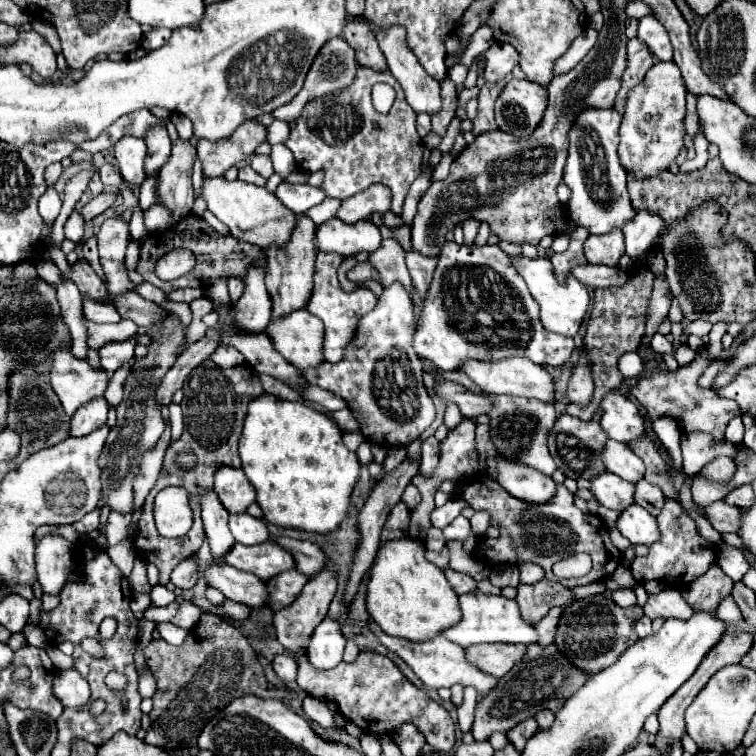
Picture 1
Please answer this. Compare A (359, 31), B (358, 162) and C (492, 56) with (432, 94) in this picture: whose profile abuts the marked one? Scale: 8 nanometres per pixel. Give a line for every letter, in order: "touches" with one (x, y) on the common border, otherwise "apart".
A: touches (379, 45)
B: touches (402, 91)
C: apart

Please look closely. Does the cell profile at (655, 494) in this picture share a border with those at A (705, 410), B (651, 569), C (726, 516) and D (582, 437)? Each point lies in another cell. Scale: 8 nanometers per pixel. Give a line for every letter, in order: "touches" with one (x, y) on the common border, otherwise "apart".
A: apart
B: touches (663, 508)
C: apart
D: apart

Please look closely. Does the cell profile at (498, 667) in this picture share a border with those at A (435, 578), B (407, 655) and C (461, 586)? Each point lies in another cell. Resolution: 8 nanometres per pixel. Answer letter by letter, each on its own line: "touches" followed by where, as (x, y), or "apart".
A: apart
B: touches (478, 667)
C: apart

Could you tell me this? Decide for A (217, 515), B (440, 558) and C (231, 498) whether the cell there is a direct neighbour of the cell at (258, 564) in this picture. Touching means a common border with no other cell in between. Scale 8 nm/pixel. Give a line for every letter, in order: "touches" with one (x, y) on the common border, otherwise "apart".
A: touches (227, 553)
B: apart
C: apart

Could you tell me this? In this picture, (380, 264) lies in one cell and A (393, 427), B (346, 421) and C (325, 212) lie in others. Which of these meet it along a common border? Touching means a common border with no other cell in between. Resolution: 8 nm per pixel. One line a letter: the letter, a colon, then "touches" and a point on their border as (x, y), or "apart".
A: touches (402, 285)
B: apart
C: apart

